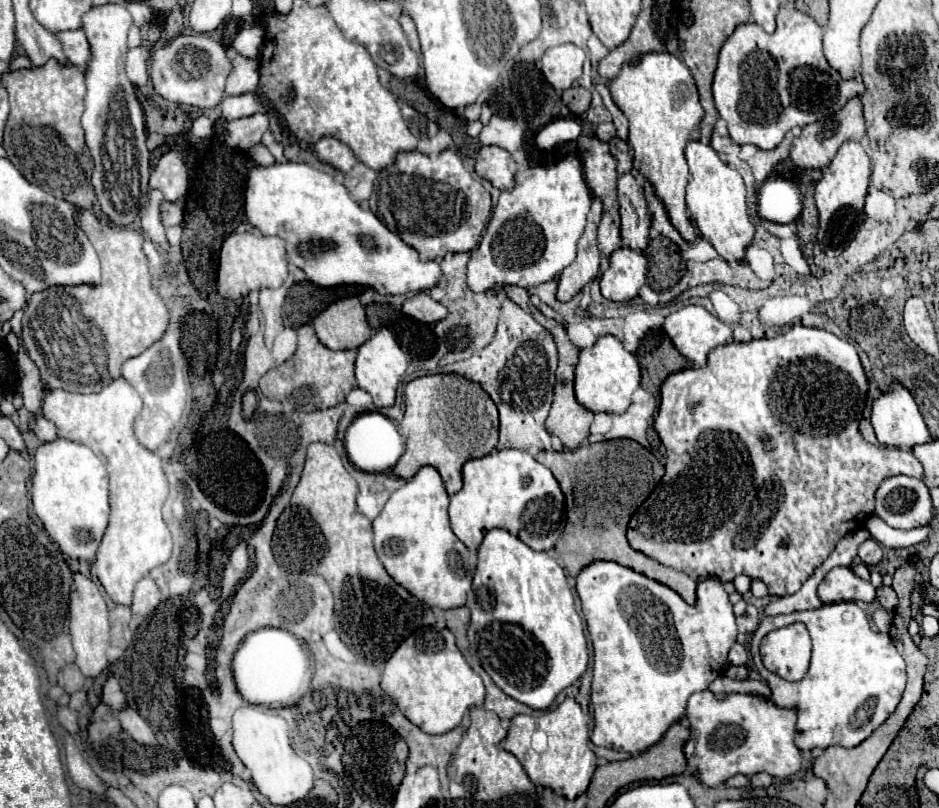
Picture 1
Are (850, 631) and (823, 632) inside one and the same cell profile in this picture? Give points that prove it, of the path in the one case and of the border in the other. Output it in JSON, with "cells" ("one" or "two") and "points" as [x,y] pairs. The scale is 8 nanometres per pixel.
{"cells":"one","points":[[836,634]]}

